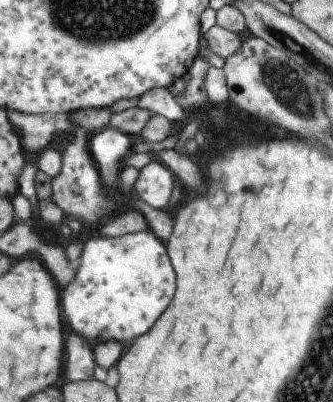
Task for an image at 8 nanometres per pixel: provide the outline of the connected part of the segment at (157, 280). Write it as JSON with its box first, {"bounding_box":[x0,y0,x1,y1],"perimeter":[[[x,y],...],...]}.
{"bounding_box":[62,231,177,344],"perimeter":[[[153,231],[122,237],[93,237],[85,241],[78,276],[62,290],[63,314],[69,332],[83,335],[92,344],[117,340],[131,342],[149,332],[175,296],[177,276],[165,244]]]}

